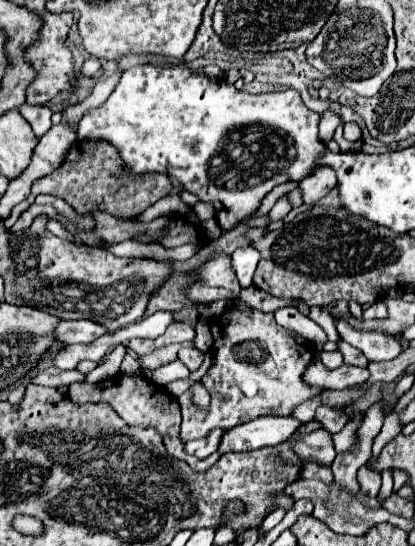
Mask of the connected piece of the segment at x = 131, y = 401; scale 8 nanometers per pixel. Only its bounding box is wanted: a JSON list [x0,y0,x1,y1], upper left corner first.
[69,373,219,473]

